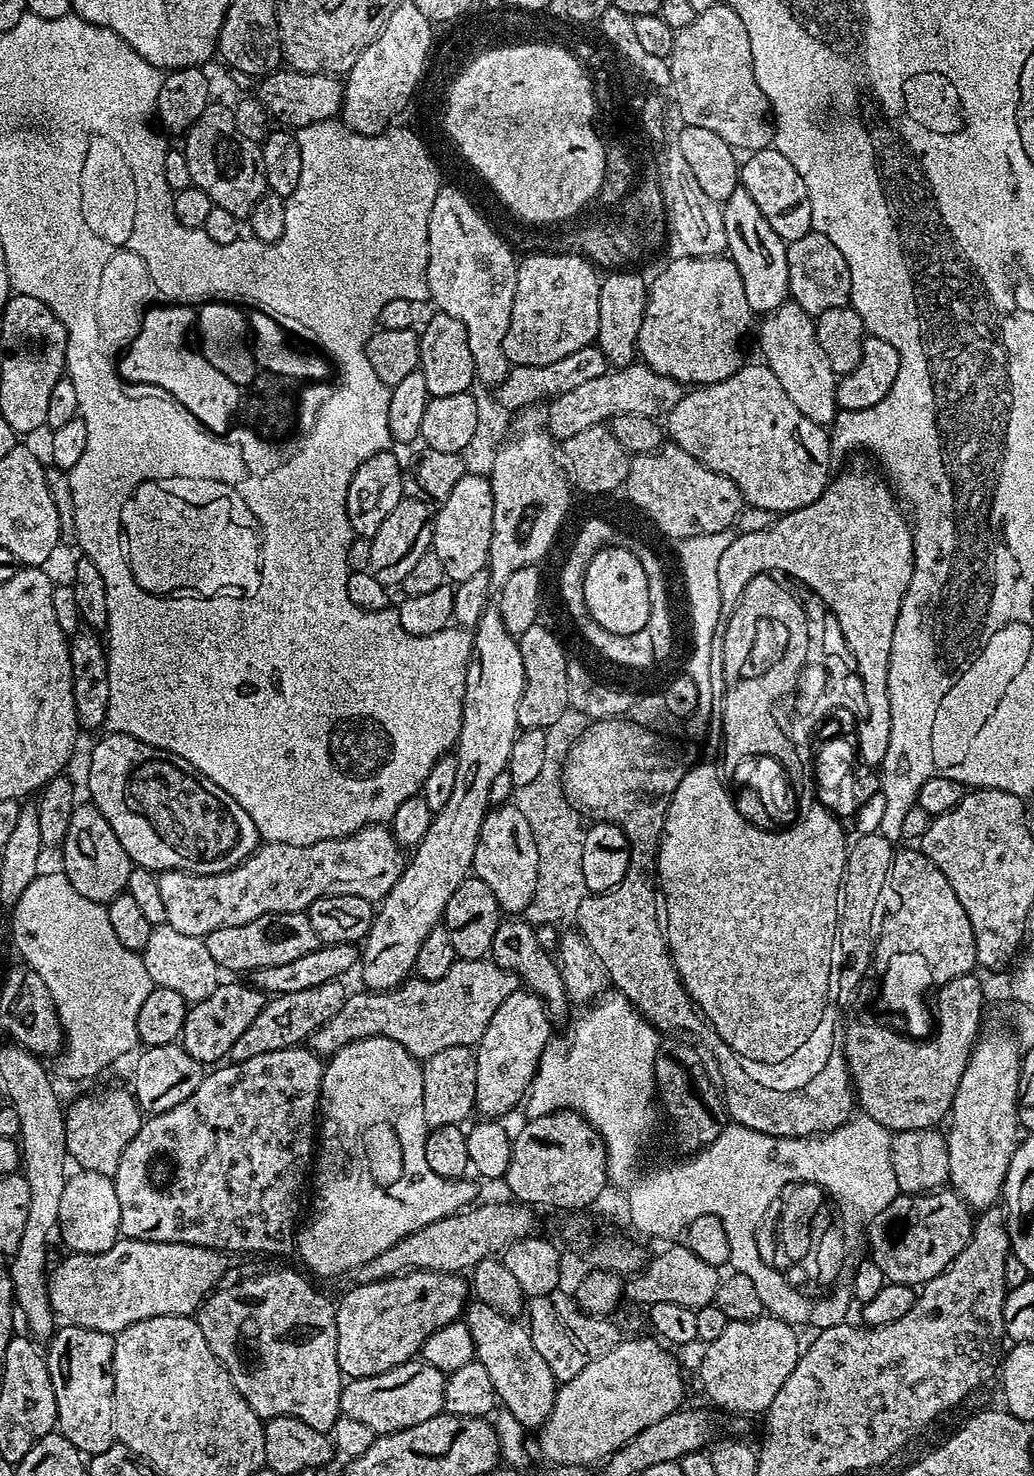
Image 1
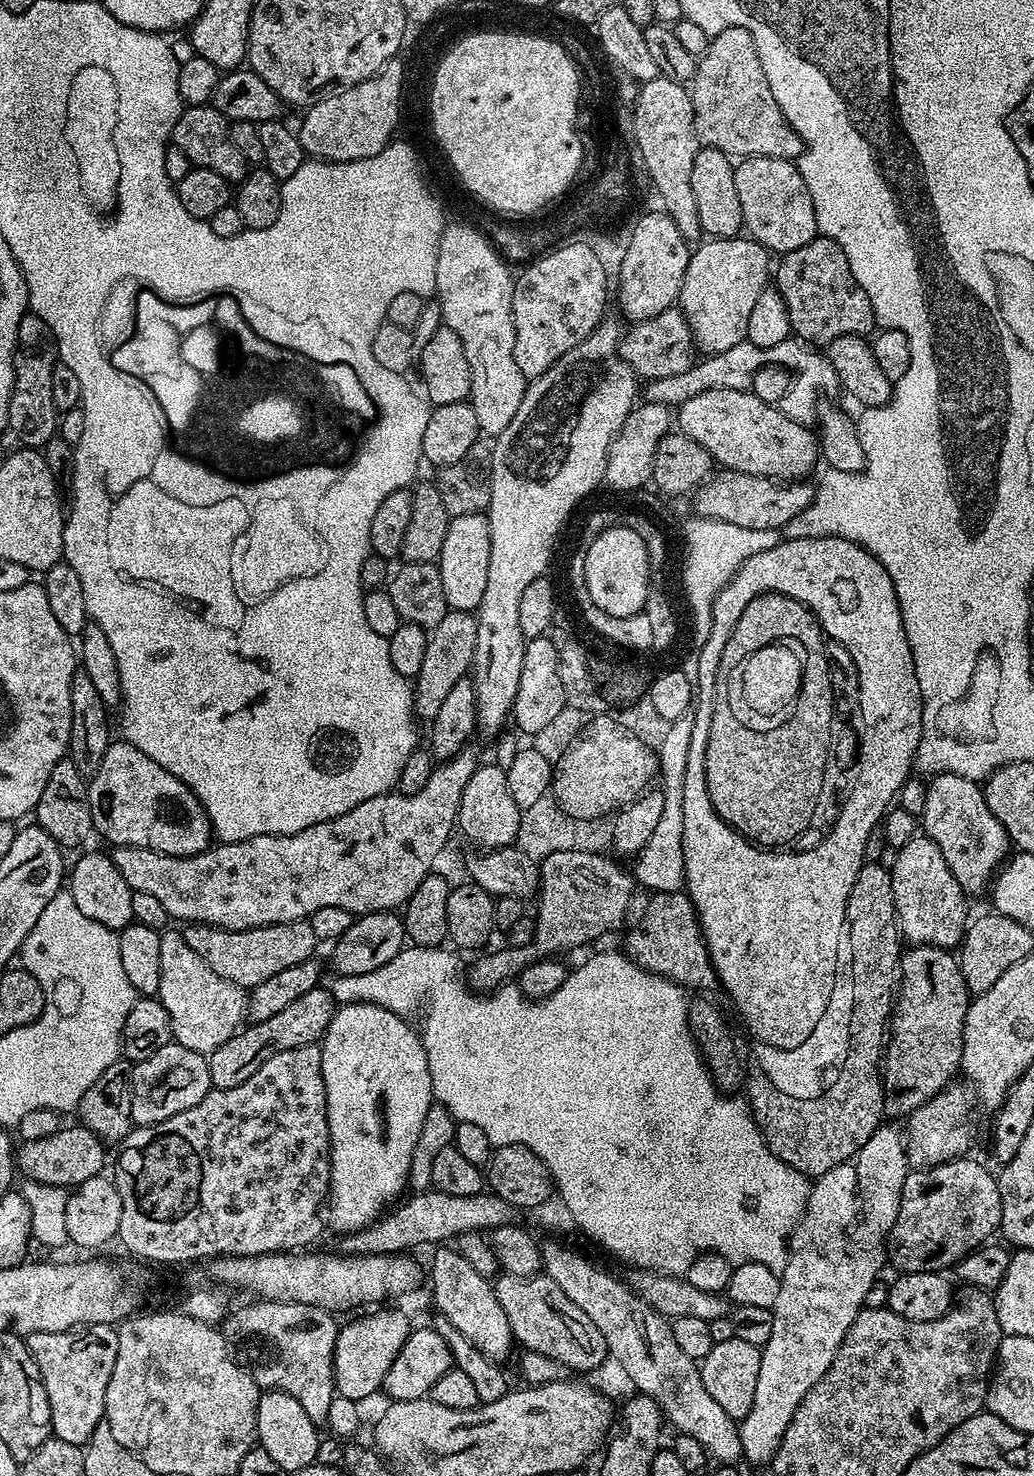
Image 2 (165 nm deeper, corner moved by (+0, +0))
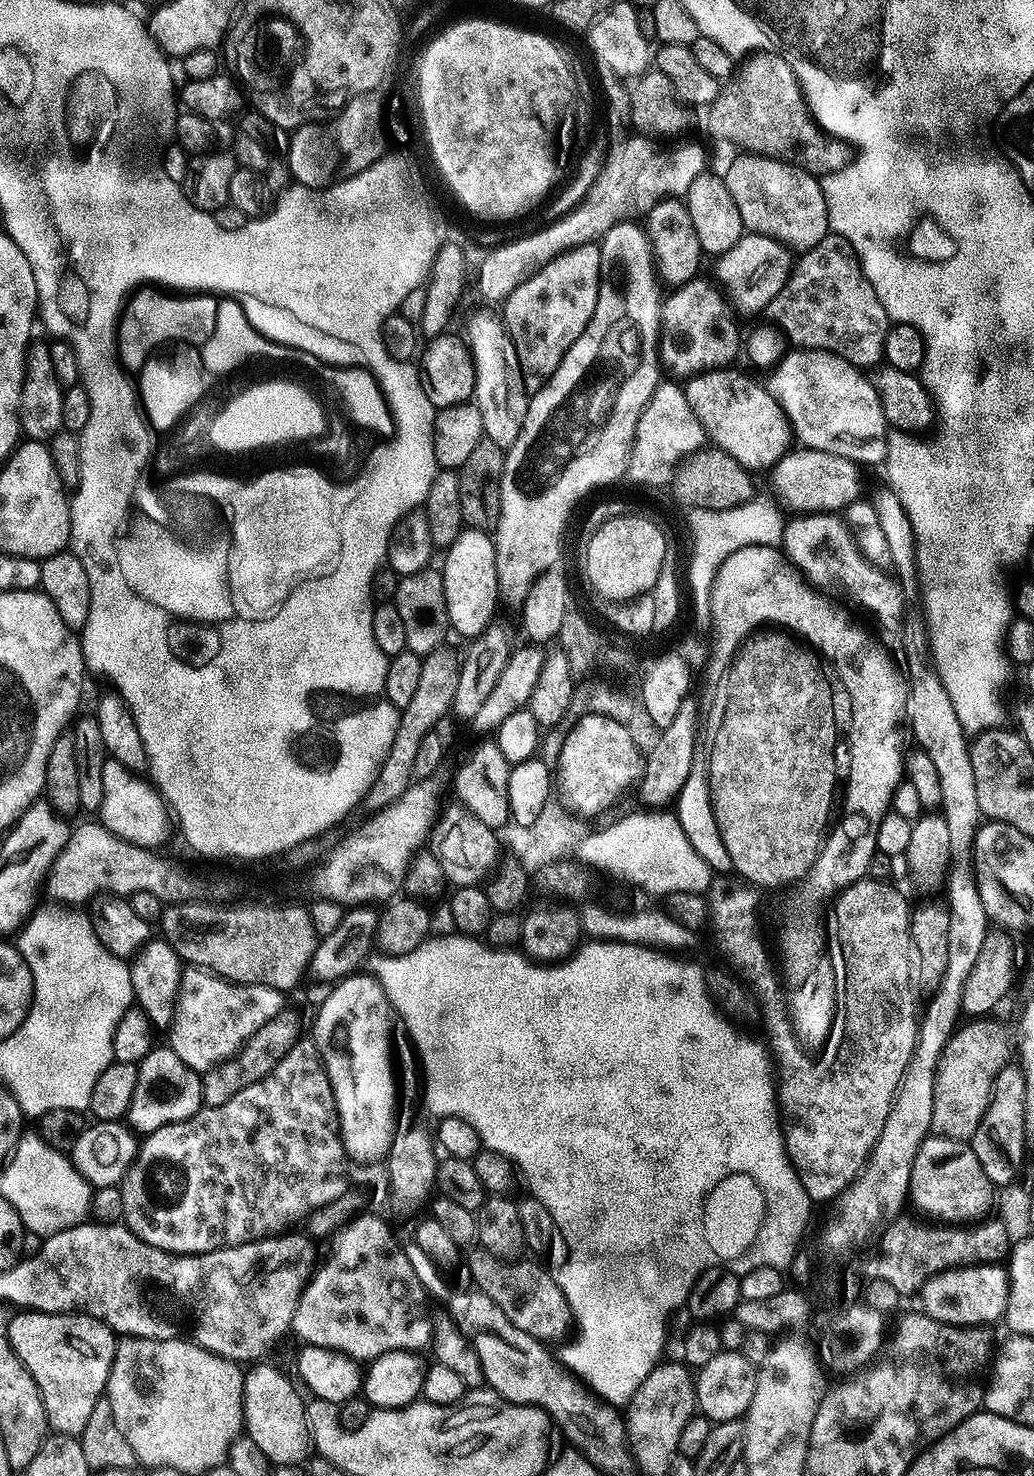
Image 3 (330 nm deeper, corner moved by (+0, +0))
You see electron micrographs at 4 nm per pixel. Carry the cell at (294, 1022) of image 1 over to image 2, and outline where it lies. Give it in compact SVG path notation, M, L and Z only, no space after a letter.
M321 986L310 990L310 994L302 994L295 1002L290 1002L286 1010L274 1014L274 1018L266 1018L266 1022L252 1022L241 1027L218 1050L207 1053L209 1076L212 1088L229 1088L242 1086L262 1062L274 1058L274 1054L282 1054L282 1050L294 1050L298 1046L320 1044L328 1033L330 1022L336 1017L337 1003L332 998L331 991Z

